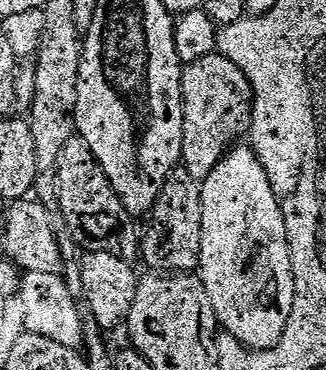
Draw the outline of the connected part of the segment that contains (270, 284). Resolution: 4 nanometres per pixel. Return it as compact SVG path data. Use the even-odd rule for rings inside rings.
M239 143L228 149L227 154L219 160L217 167L201 183L203 187L203 202L201 203L201 255L199 256L198 276L201 278L205 291L213 303L216 322L233 336L247 349L258 351L260 349L272 349L285 335L285 327L289 323L289 315L293 311L293 299L295 298L295 276L291 270L291 248L287 242L287 228L283 218L283 209L275 197L273 187L269 183L269 177L261 159L251 148L250 144Z

